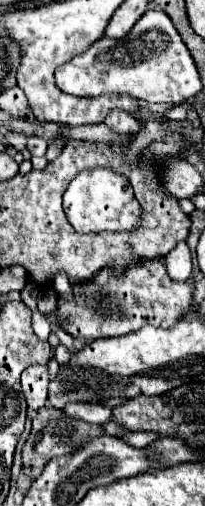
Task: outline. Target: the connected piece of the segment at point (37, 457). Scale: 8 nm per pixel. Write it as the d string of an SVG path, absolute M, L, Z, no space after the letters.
M44 407L42 411L38 411L36 419L32 421L32 433L22 449L22 461L24 461L24 473L32 479L36 479L44 465L54 459L54 457L60 457L60 455L66 455L70 451L74 451L76 447L84 445L86 441L94 439L94 437L100 437L102 435L102 427L100 425L88 425L84 421L78 421L78 419L70 419L70 417L64 417L62 411L54 409L54 407Z

